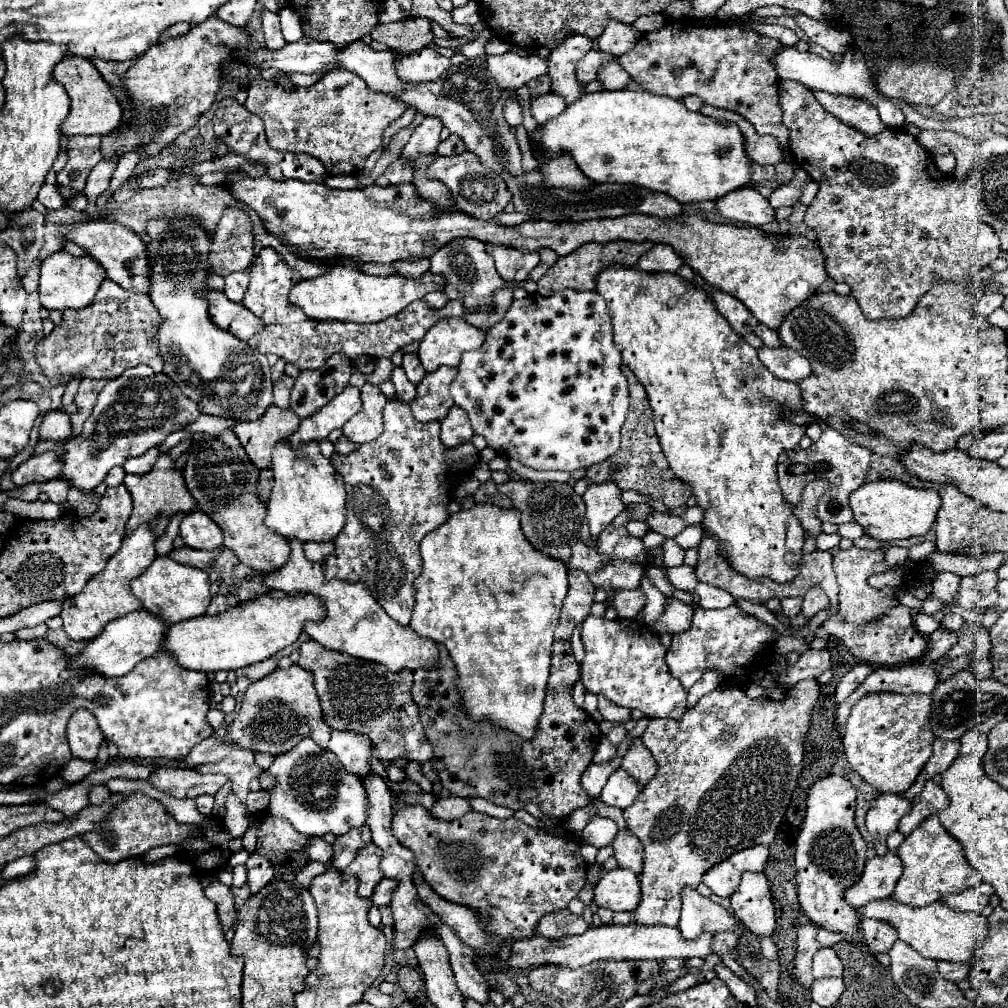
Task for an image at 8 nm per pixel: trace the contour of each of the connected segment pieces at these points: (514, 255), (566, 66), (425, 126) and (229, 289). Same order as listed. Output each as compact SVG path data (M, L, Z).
M486 246L488 254L496 260L496 270L502 276L502 280L506 282L522 282L528 280L530 272L538 266L540 256L534 254L522 254L514 248L506 248L506 246Z
M572 34L558 48L552 50L548 58L548 76L552 78L552 94L562 96L568 104L576 102L582 96L582 84L576 80L574 70L578 60L592 48L592 40L588 36Z
M424 118L424 122L414 130L412 138L402 150L402 158L408 160L408 164L414 168L414 162L418 156L430 156L436 152L440 144L440 130L442 124L436 118Z
M234 272L234 274L226 276L224 280L226 280L224 294L226 294L232 302L242 302L244 292L248 290L248 274L246 274L246 272Z

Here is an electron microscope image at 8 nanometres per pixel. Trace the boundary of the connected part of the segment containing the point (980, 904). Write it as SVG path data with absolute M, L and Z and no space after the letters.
M968 888L966 892L948 894L942 900L956 912L976 912L976 914L980 914L982 908L990 902L990 898L984 896L978 888Z

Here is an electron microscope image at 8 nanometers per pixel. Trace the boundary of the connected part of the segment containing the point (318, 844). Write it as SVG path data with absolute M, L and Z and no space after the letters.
M312 838L306 852L308 852L310 860L322 862L322 864L328 864L328 860L332 860L332 846L326 844L322 838Z

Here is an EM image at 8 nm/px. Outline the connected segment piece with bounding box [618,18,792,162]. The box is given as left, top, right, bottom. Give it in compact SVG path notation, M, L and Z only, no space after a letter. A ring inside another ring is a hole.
M674 20L668 22L658 32L644 34L632 50L618 58L618 64L632 76L636 84L652 94L670 96L682 100L684 96L698 96L704 104L738 112L750 124L754 124L758 134L770 134L778 140L784 150L784 162L792 162L792 154L788 152L788 130L782 124L782 112L778 102L778 74L770 64L770 54L776 52L782 44L774 38L762 36L754 30L746 30L738 24L718 24L718 26L702 26L694 20Z

